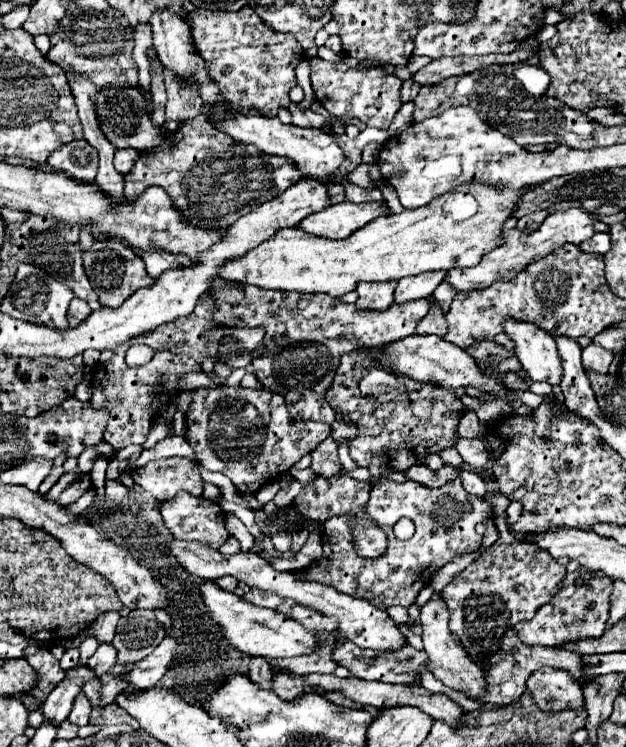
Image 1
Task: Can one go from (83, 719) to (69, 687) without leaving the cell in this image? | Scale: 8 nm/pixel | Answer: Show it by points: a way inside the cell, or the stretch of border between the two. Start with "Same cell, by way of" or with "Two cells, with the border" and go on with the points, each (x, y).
Two cells, with the border (67, 720), (69, 713), (72, 711), (72, 706), (75, 697), (77, 697), (77, 695), (79, 695), (79, 693), (82, 692)

